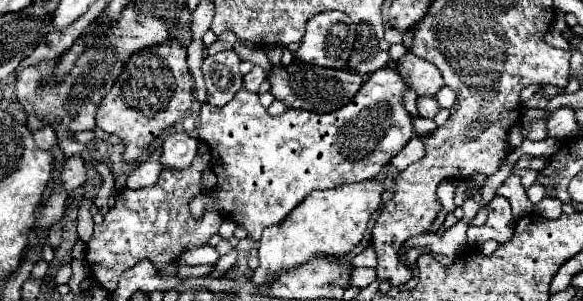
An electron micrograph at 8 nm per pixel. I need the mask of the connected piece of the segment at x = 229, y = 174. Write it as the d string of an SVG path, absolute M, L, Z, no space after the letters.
M390 60L388 66L370 74L358 90L358 96L346 108L330 114L314 114L290 108L280 116L270 116L260 104L258 94L240 90L234 100L222 108L202 104L198 138L210 146L212 170L218 178L216 188L192 200L192 216L202 216L206 206L218 208L224 218L248 230L252 240L260 240L264 228L280 224L308 192L330 190L348 182L372 180L414 136L414 126L408 110L404 108L404 92L410 90L408 82L398 72L398 62Z

